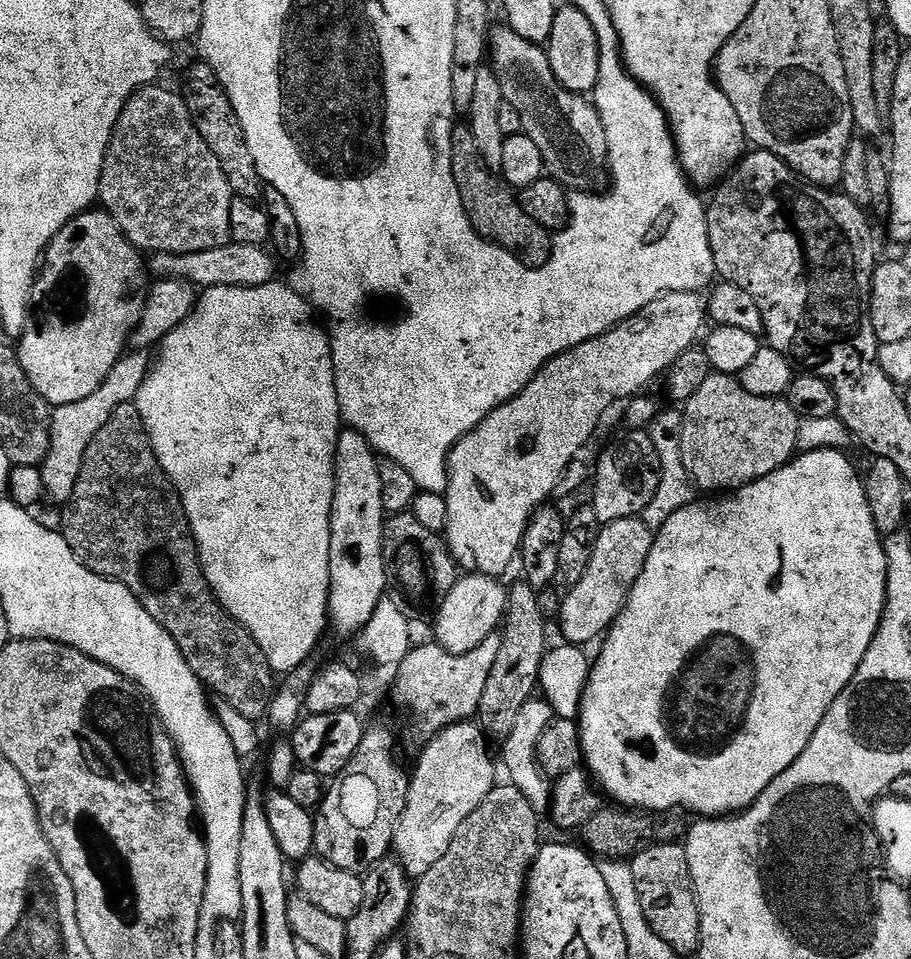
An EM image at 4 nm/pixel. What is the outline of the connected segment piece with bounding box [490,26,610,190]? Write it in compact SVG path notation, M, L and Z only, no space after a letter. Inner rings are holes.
M493 27L490 71L498 78L504 103L514 106L518 112L521 133L538 146L547 175L568 190L603 189L610 176L608 143L596 105L581 93L567 92L557 83L550 70L547 51L514 34L510 27Z

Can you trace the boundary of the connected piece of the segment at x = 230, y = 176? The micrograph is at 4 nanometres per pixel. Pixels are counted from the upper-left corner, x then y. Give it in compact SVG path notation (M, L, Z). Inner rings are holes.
M196 62L196 65L189 70L188 81L184 84L184 90L182 89L182 97L192 114L194 126L201 134L203 142L206 142L210 153L218 158L218 164L230 184L233 197L256 198L256 195L259 197L262 192L262 181L256 169L256 163L246 146L230 98L216 80L214 70L209 64Z

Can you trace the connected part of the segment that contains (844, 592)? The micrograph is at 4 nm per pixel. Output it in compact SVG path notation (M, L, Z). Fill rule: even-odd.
M819 448L813 452L797 455L778 470L766 474L766 478L747 484L745 488L737 488L731 494L720 494L715 498L697 499L682 510L678 510L678 514L670 514L668 521L655 533L652 549L642 566L642 572L638 574L638 578L628 595L628 600L624 603L624 608L616 615L616 620L612 623L612 627L608 629L603 637L602 643L599 645L599 647L601 646L600 653L594 656L591 661L588 681L584 687L584 697L580 703L578 747L582 753L582 760L586 765L587 771L593 781L602 789L605 797L611 798L613 796L616 799L613 801L617 805L641 812L658 813L683 810L696 818L723 818L749 808L760 797L762 790L766 790L766 786L770 786L770 782L774 782L774 778L778 778L778 774L782 774L782 770L786 770L791 766L798 758L798 754L802 754L802 750L806 750L810 738L814 738L814 730L820 725L822 718L826 718L830 706L834 706L838 694L842 694L842 690L846 690L846 686L850 686L858 666L862 666L862 658L866 658L866 650L870 650L870 642L874 642L874 638L878 634L880 623L884 617L884 607L888 601L886 582L888 581L889 568L886 566L884 540L880 535L880 531L874 526L874 516L870 514L870 502L866 498L866 490L864 489L861 473L856 473L855 466L843 456L844 454L838 448Z

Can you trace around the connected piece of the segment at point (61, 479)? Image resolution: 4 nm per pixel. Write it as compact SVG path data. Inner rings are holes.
M131 351L120 357L120 361L106 374L106 382L94 390L87 398L78 402L59 405L52 416L52 424L48 428L48 452L38 465L42 476L47 499L57 500L60 506L67 504L72 497L74 486L78 482L78 474L82 470L82 462L94 434L114 414L114 410L123 404L131 404L136 399L142 382L148 377L150 356L148 352Z

